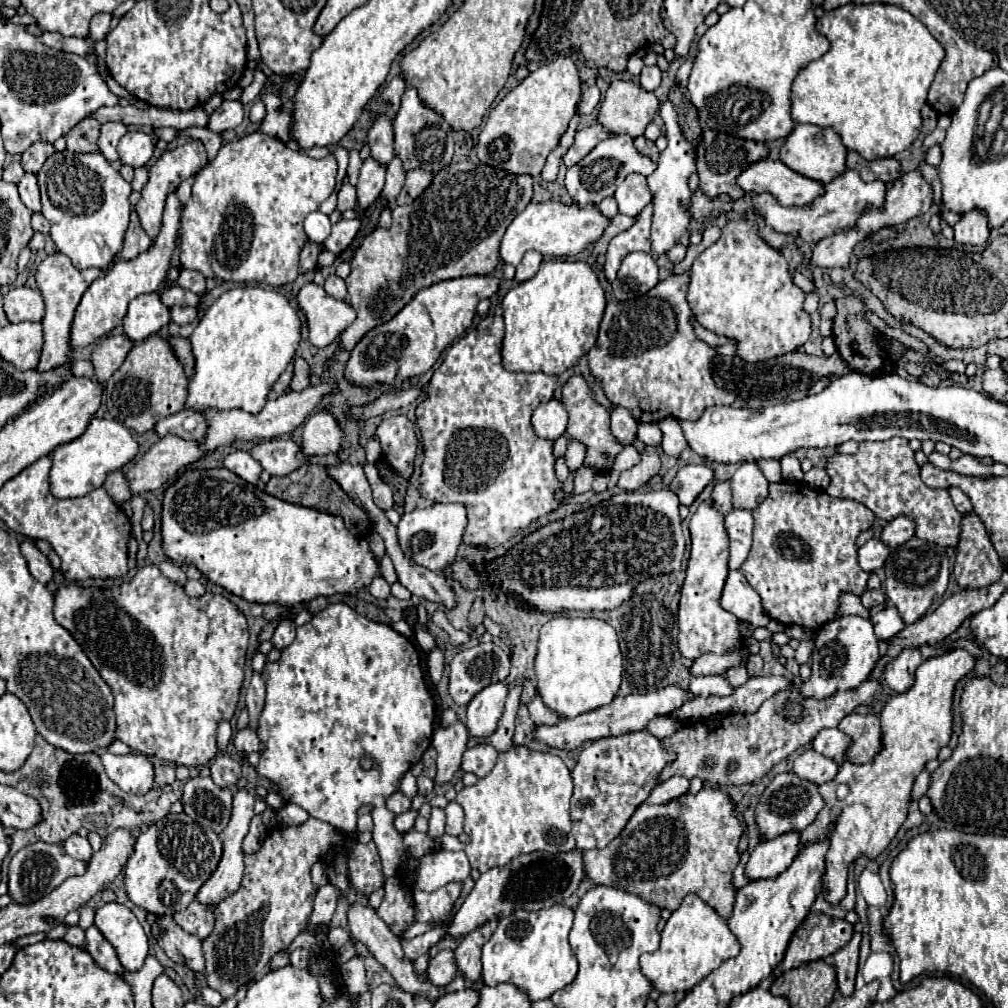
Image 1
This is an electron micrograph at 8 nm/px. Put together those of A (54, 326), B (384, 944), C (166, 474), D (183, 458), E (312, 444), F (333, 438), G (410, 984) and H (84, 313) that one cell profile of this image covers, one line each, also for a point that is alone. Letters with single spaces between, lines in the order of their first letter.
A
B G
C D
E F
H

